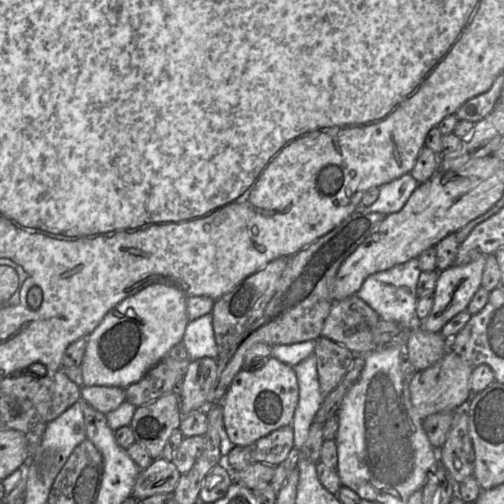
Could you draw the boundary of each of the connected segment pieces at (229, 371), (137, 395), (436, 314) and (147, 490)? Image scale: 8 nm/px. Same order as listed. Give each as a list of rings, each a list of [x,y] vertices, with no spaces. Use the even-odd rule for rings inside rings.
[[[354,211],[333,230],[289,257],[262,316],[249,327],[226,356],[216,359],[216,377],[208,394],[208,404],[222,401],[233,378],[242,370],[246,352],[253,345],[294,344],[308,340],[316,341],[322,336],[324,321],[333,305],[332,289],[337,271],[344,260],[375,230],[385,216],[379,212]]]
[[[176,344],[141,380],[125,389],[126,400],[139,407],[172,392],[173,385],[183,378],[190,362],[184,344]]]
[[[480,255],[465,265],[452,265],[438,271],[432,309],[416,325],[426,331],[440,332],[451,318],[466,310],[481,286],[486,259],[487,256]]]
[[[163,458],[143,469],[135,482],[132,497],[142,500],[150,496],[173,492],[181,474],[176,466]]]

